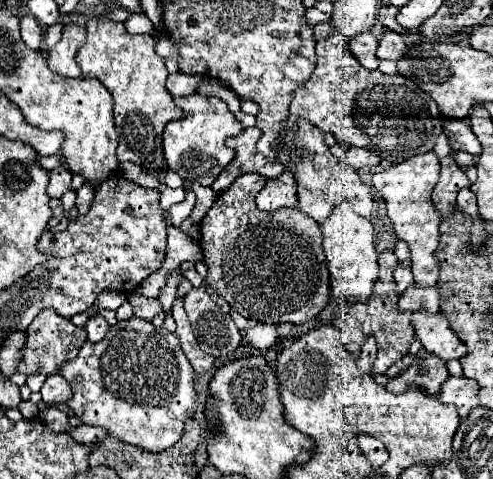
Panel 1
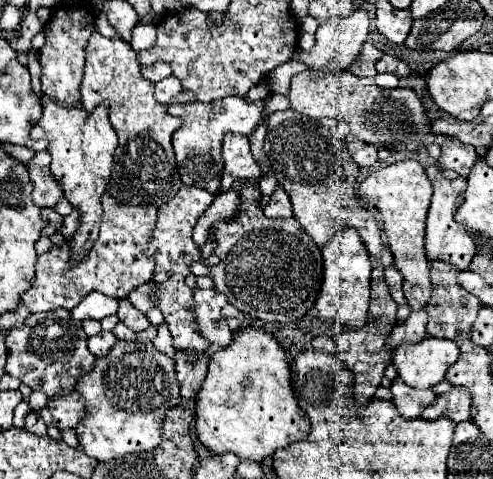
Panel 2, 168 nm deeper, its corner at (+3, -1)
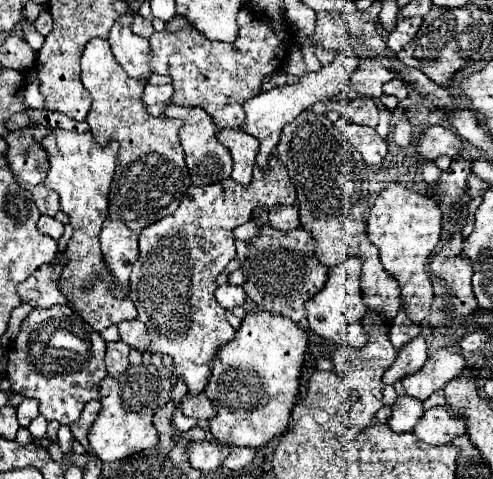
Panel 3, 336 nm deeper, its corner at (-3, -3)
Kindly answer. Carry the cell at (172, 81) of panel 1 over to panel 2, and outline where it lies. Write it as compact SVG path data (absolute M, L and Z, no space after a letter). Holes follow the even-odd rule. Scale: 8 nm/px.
M168 76L168 78L160 80L154 88L156 88L154 90L154 98L160 104L168 104L174 96L178 96L182 92L182 86L178 84L178 78L174 78L174 76Z

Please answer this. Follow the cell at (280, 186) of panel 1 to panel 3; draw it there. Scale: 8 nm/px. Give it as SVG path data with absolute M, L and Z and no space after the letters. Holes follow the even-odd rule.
M272 206L270 208L270 222L272 228L276 230L292 230L300 226L298 220L298 208L296 206Z

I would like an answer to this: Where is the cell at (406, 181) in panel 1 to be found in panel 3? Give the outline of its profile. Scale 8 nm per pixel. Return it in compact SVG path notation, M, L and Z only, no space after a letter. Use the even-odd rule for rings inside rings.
M388 182L376 196L368 218L368 236L380 250L384 270L388 270L402 288L402 306L412 322L422 322L432 308L432 282L424 270L428 256L440 242L442 212L434 198L406 188L402 182Z

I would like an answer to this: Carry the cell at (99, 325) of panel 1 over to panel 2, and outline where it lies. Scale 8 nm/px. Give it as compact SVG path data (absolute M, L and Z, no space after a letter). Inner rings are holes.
M100 332L98 336L88 338L88 348L90 348L90 352L92 352L96 358L102 358L102 356L106 356L108 350L112 350L112 346L114 346L116 340L118 340L118 338L116 338L114 332Z

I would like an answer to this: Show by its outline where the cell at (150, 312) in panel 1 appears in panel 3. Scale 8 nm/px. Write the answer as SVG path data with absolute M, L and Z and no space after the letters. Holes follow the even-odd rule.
M134 318L134 320L122 320L118 324L118 330L120 330L120 340L124 340L128 346L138 348L140 352L144 352L148 348L150 334L148 334L146 324L140 322L138 318Z

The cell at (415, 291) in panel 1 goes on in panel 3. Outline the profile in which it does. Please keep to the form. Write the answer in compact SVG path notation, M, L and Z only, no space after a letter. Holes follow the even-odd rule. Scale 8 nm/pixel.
M418 334L408 344L404 344L394 364L384 372L382 376L384 384L394 384L396 380L404 378L408 372L416 372L416 368L420 368L420 364L424 364L426 358L428 358L428 346L424 334Z

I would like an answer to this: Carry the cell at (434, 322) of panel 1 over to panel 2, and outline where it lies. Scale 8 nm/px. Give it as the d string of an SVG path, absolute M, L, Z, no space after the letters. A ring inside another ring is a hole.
M424 338L414 346L400 346L392 364L398 378L412 388L432 388L442 382L446 370L460 358L460 350L452 340Z

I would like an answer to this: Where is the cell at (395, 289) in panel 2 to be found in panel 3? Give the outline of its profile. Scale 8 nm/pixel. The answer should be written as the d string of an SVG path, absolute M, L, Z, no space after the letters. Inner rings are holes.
M400 310L400 314L390 324L390 340L392 340L392 346L400 350L408 340L412 340L412 336L416 336L416 332L420 332L420 324L410 322L408 316L406 316L406 312Z

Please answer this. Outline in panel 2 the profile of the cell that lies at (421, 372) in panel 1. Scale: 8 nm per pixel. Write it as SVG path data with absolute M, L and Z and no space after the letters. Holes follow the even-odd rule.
M394 380L392 382L392 402L396 406L396 410L400 412L402 418L418 418L422 414L422 410L426 406L430 406L434 402L434 392L432 390L414 390L406 384L402 384L402 380Z

